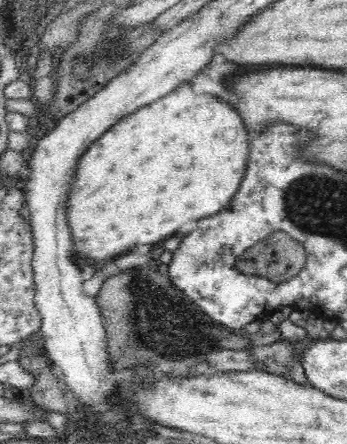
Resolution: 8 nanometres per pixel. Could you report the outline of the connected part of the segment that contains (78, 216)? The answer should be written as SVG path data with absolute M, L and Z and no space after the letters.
M191 82L178 85L172 93L119 119L94 144L90 145L77 163L76 179L71 185L72 193L68 197L68 225L70 225L70 230L72 230L73 252L78 261L86 260L87 263L96 267L102 261L111 261L121 254L129 252L130 248L136 247L136 245L150 245L155 247L176 234L178 229L184 227L188 221L200 221L202 218L221 212L238 191L242 183L242 177L246 173L244 167L248 163L250 141L248 141L248 133L246 133L244 127L241 115L233 107L228 107L228 105L220 103L216 97L210 94L196 95L192 91Z

